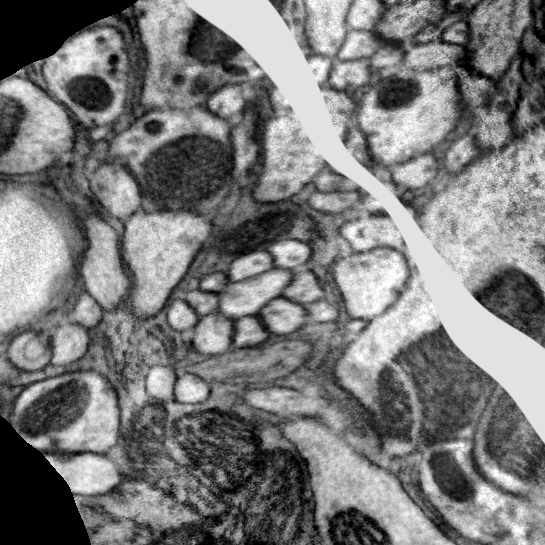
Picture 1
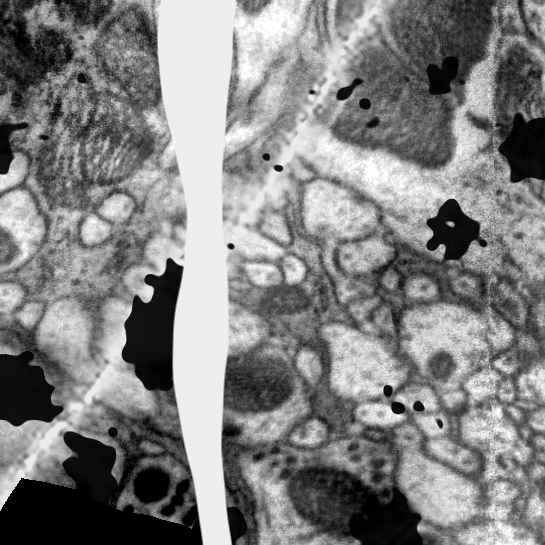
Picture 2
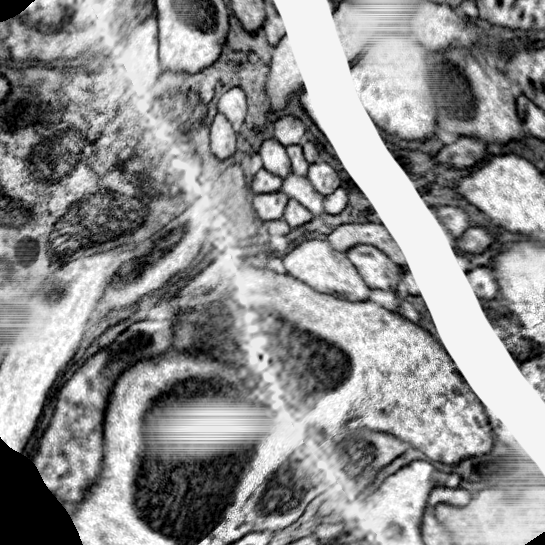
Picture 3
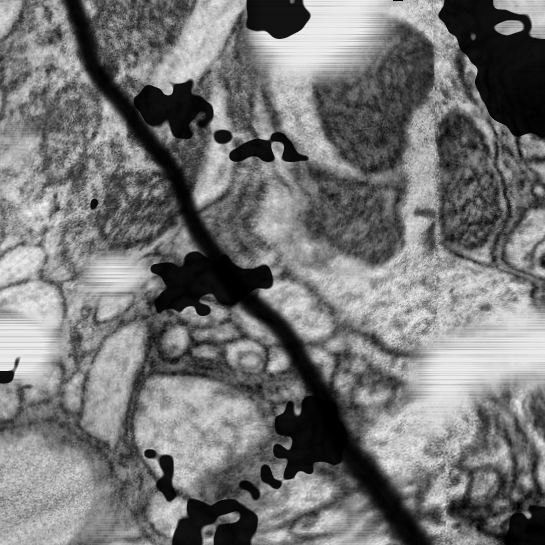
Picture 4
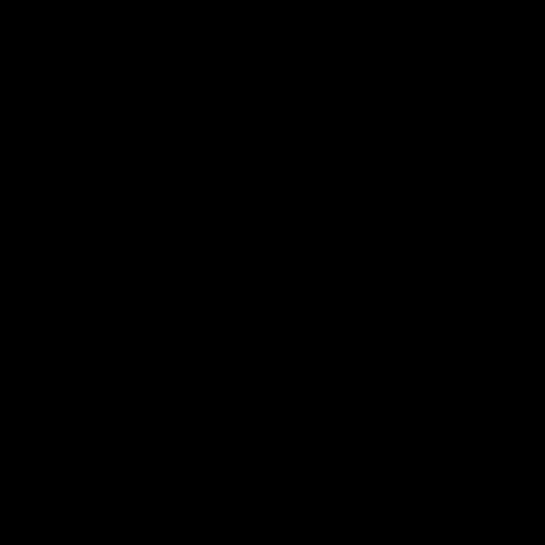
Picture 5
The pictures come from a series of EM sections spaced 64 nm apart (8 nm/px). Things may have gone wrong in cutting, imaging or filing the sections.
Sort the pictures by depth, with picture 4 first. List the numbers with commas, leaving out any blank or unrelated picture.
4, 3, 2, 1

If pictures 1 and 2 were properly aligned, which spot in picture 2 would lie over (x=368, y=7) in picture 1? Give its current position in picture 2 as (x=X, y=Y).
(x=459, y=451)

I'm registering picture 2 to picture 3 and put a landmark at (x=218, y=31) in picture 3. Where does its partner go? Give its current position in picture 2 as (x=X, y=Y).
(x=24, y=257)

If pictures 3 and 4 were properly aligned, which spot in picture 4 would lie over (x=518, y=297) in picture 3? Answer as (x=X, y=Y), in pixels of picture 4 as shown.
(x=404, y=406)

